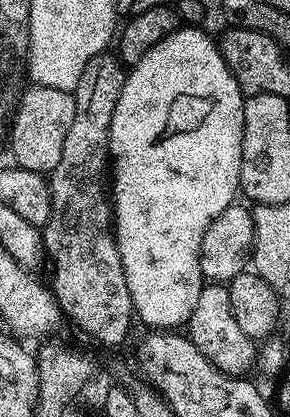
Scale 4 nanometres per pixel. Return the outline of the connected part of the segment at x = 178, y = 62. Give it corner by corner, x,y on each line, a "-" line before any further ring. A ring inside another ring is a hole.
180,26
169,33
157,45
141,57
127,71
127,80
121,89
121,97
117,97
117,109
113,109
113,125
111,126
111,141
113,144
113,206
115,209
115,240
123,258
125,281
131,287
131,300
135,306
134,314
151,329
179,329
191,320
193,309
197,309
197,297
201,297
201,289
205,285
199,250
201,237
205,229
226,207
236,202
240,194
239,174
241,173
241,141
243,140
243,101
244,93
235,80
235,74
229,69
225,57
219,52
218,42
203,32
202,26

